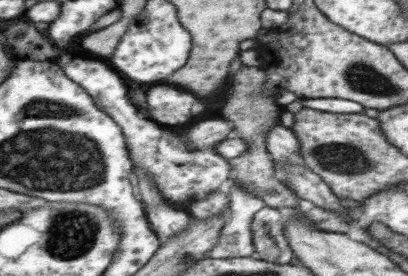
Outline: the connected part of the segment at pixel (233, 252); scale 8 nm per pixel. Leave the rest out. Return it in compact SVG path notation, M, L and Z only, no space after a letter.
M233 183L227 194L230 214L224 220L221 228L218 244L205 254L209 258L233 258L253 257L259 258L251 242L251 230L249 223L255 212L265 207L264 200L251 193L247 193L243 187Z

